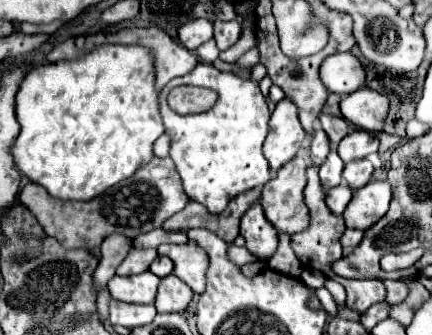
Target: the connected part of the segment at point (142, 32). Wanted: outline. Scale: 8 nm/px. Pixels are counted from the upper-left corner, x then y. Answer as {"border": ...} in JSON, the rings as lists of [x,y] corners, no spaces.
{"border":[[[151,26],[151,28],[131,28],[131,30],[121,30],[117,34],[91,34],[87,36],[87,42],[85,42],[85,48],[79,52],[91,52],[93,48],[97,46],[103,46],[103,44],[125,44],[125,46],[131,46],[131,44],[137,44],[137,46],[145,46],[151,50],[153,54],[153,60],[155,60],[155,88],[157,92],[161,92],[161,88],[173,80],[175,76],[185,76],[187,72],[191,72],[195,66],[197,66],[197,56],[193,52],[189,52],[187,48],[183,48],[181,44],[177,44],[165,30],[157,28],[157,26]]]}

